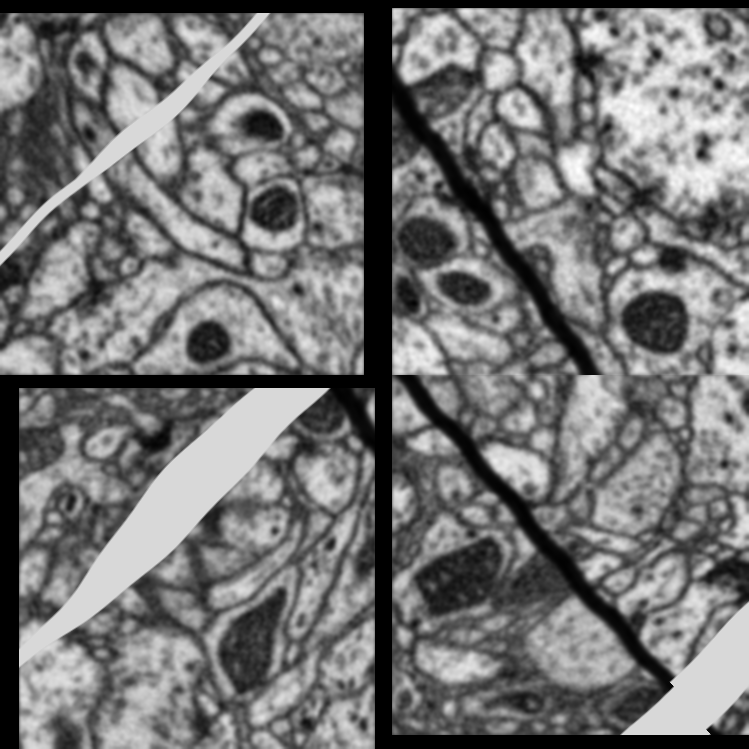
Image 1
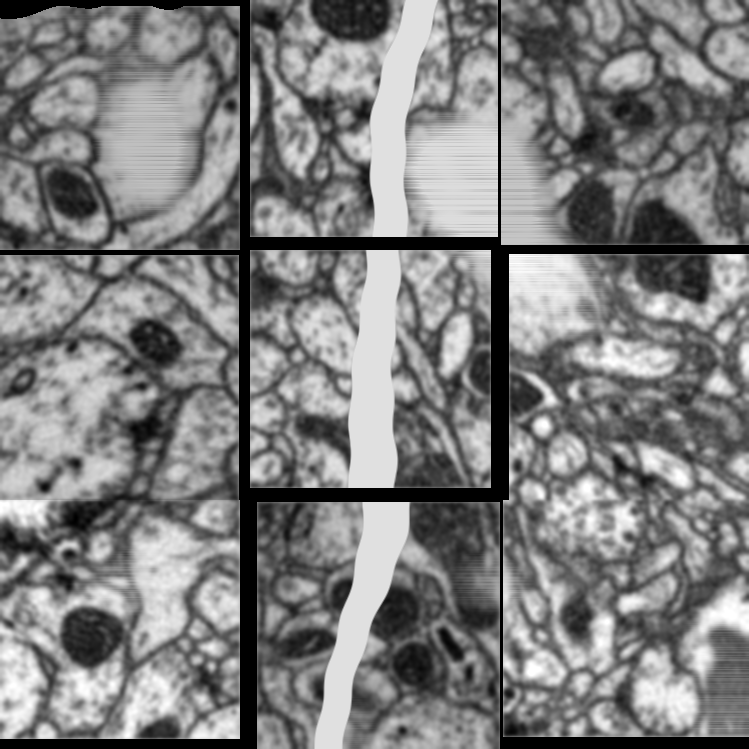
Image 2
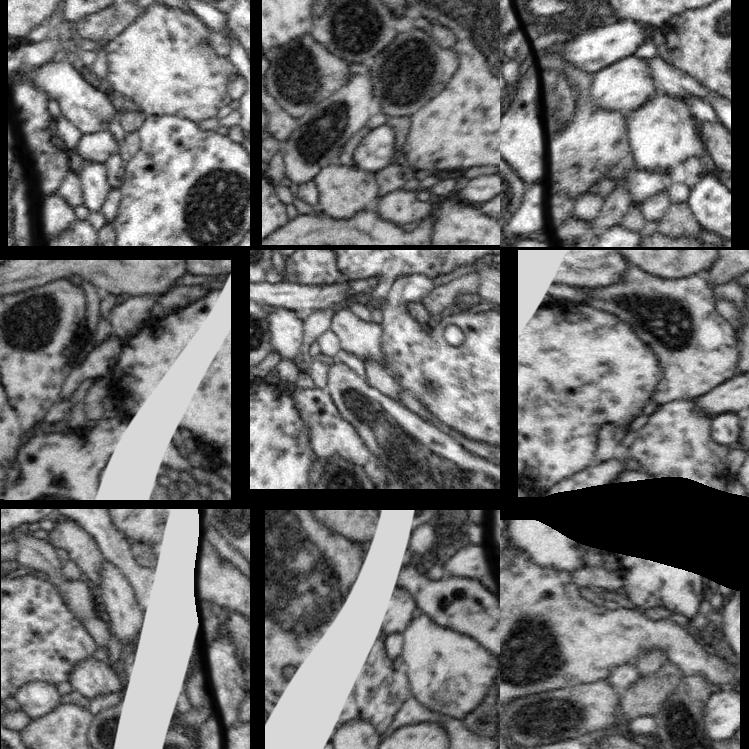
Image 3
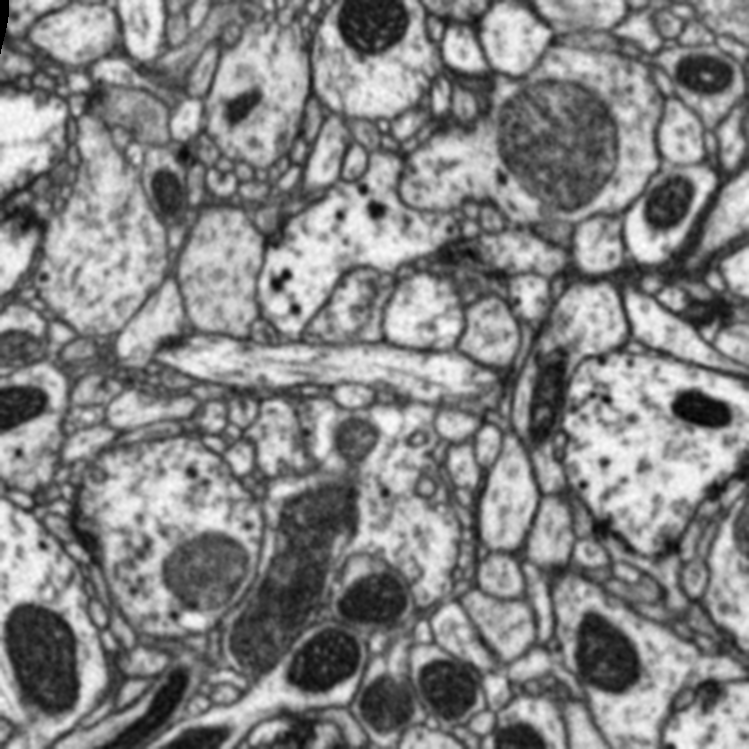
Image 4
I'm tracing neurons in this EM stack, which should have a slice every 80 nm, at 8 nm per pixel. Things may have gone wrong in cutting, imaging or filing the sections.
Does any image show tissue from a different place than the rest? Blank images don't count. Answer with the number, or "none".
none

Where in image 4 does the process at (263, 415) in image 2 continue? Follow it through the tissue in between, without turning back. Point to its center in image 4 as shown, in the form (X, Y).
(458, 426)

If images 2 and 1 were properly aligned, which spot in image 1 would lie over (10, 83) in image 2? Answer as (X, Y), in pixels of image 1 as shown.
(314, 104)

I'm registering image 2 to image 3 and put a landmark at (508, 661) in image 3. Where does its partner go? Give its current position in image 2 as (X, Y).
(652, 274)

